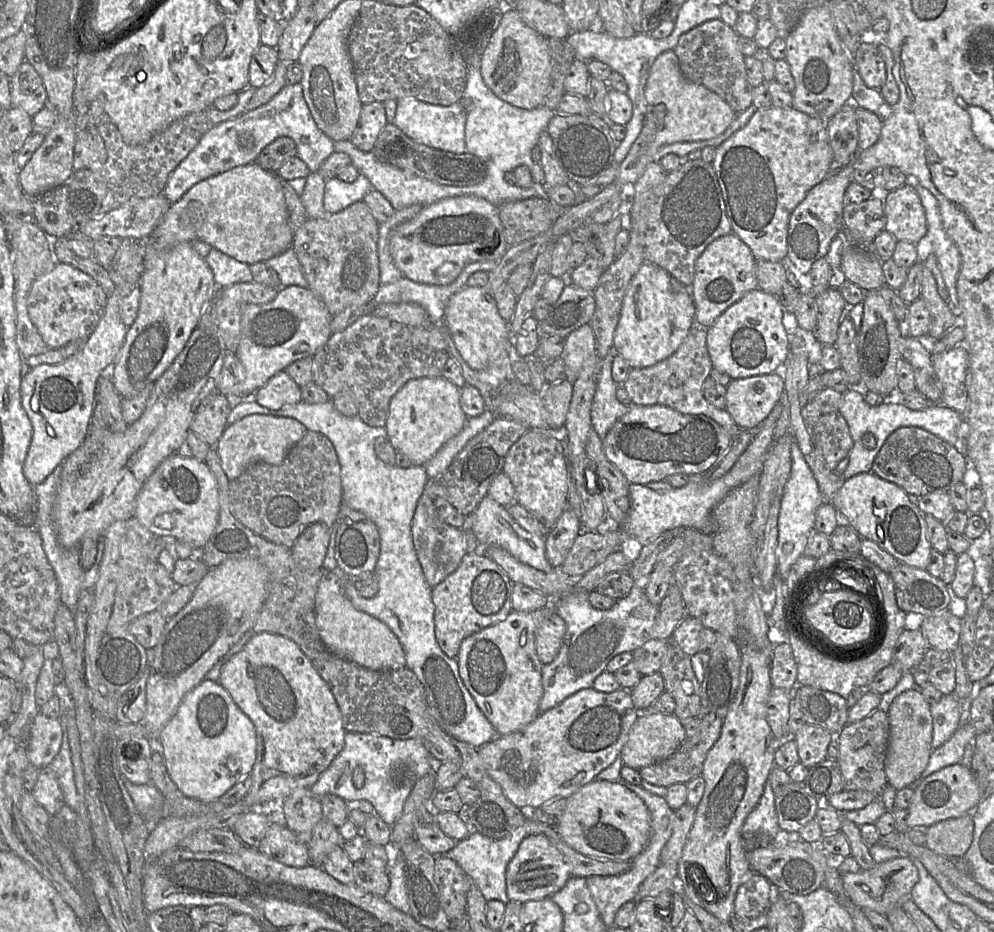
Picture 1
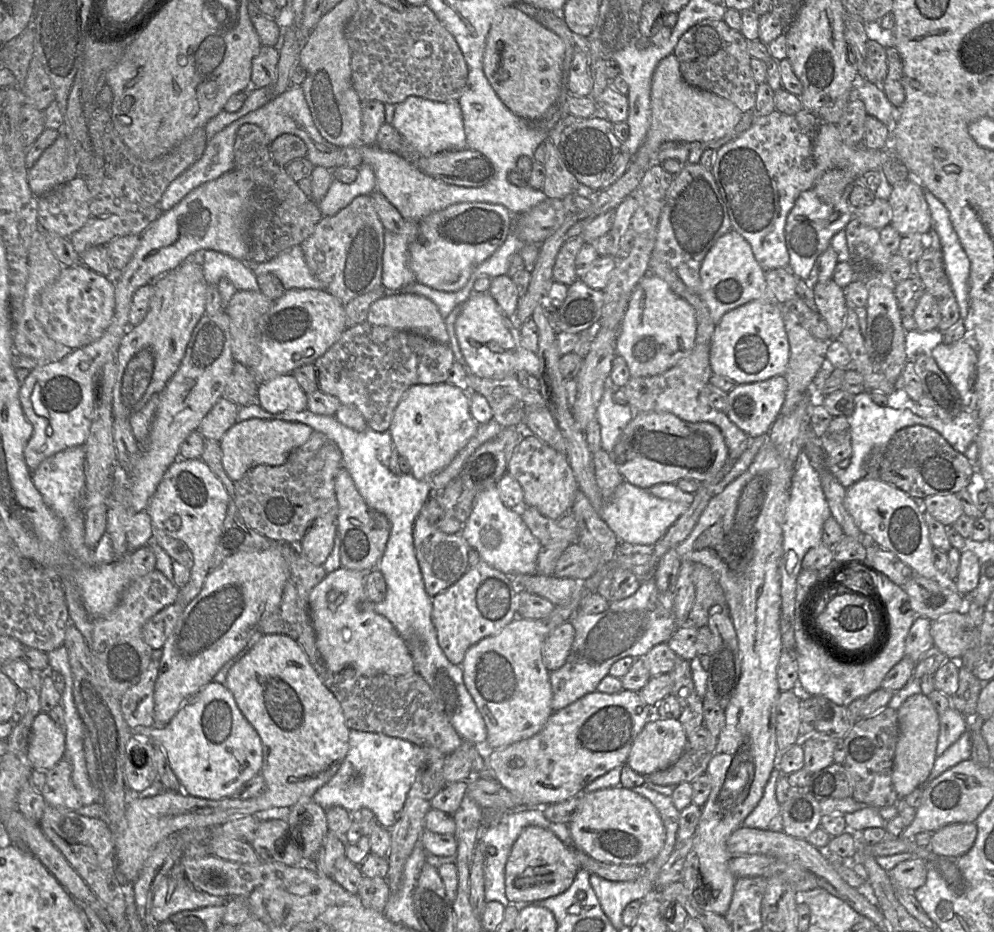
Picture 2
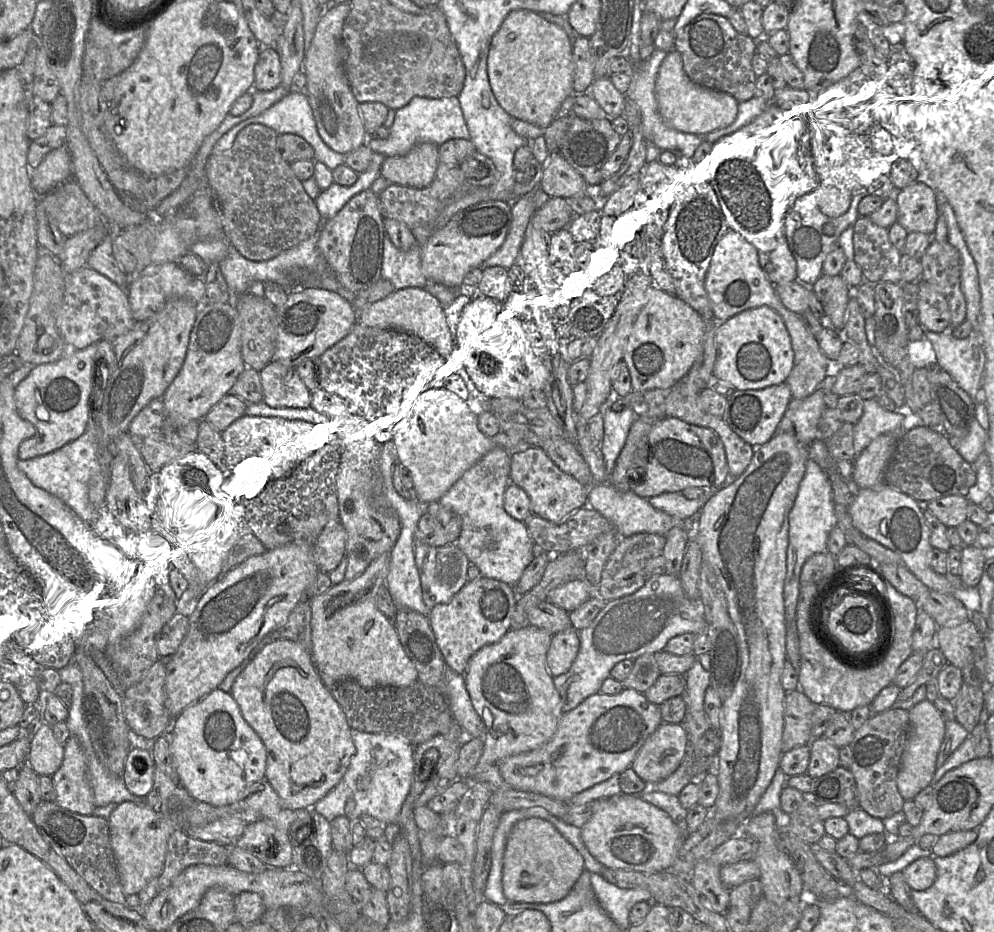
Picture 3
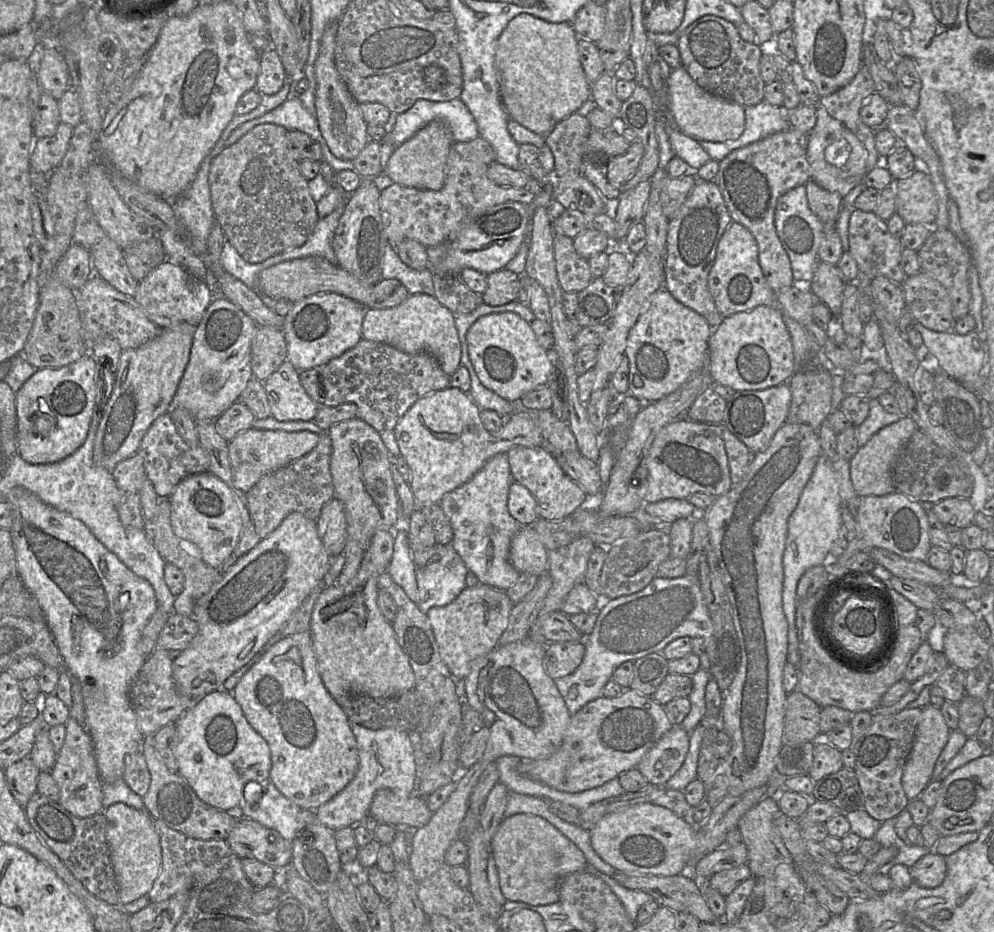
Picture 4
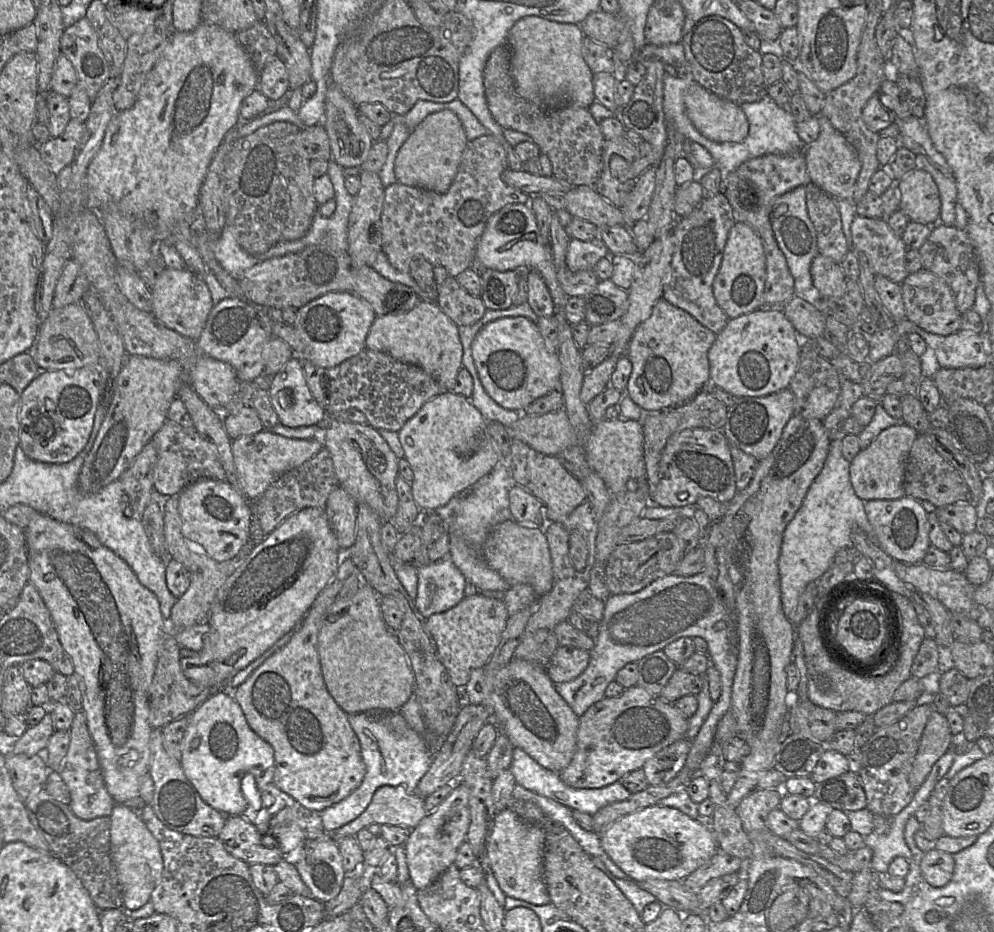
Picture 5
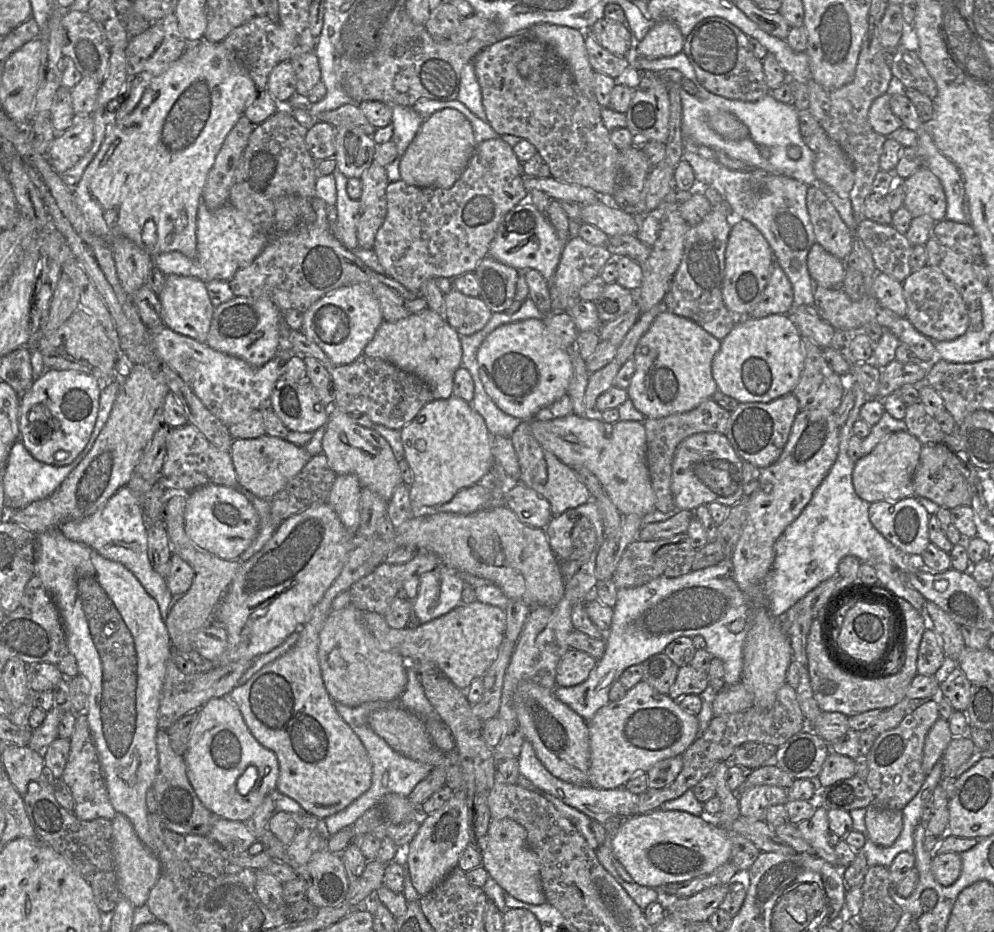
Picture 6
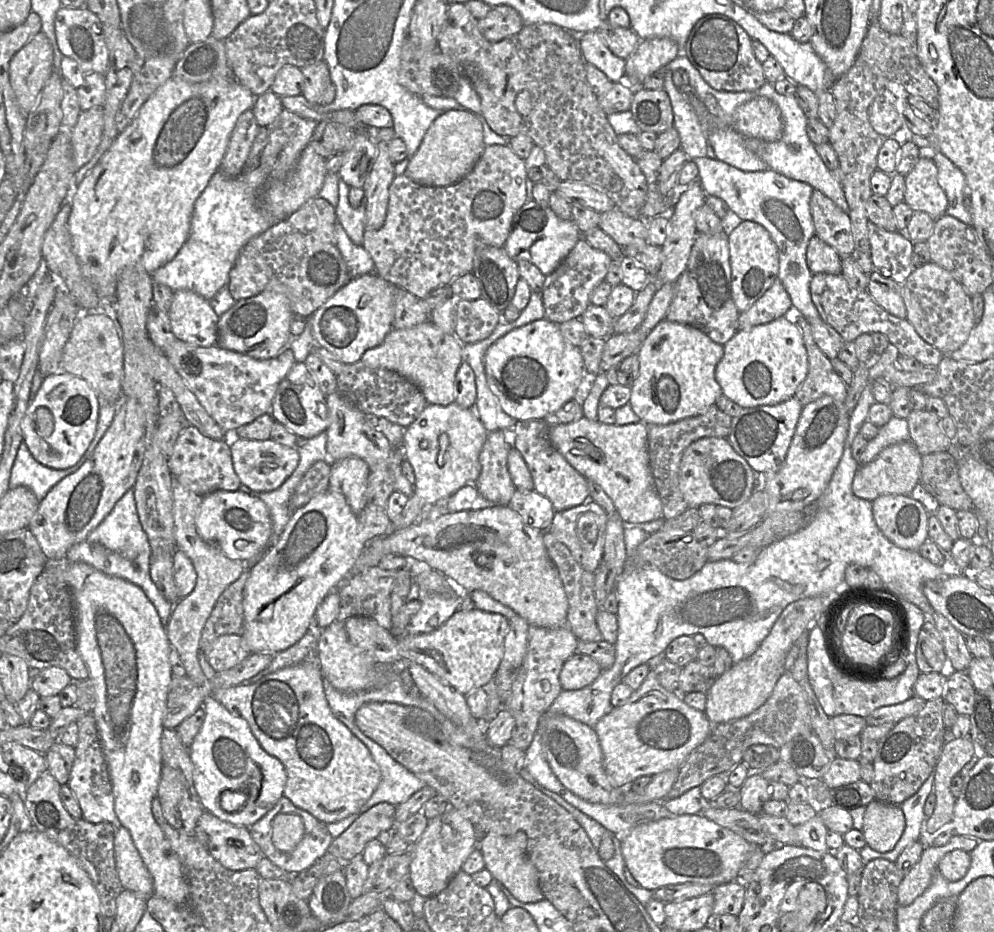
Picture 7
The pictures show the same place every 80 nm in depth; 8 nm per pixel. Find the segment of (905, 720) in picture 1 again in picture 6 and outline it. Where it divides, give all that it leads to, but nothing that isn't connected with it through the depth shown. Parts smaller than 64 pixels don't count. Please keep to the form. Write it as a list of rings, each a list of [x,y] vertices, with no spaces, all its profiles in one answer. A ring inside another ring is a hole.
[[[939,717],[926,735],[923,748],[922,767],[926,776],[941,758],[953,735],[947,720]]]

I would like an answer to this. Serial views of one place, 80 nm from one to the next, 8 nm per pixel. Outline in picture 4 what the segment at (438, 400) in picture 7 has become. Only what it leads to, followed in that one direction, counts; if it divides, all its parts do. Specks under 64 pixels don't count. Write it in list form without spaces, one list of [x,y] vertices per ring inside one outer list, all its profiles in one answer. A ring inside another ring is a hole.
[[[422,293],[410,294],[404,302],[395,307],[366,309],[362,336],[370,341],[391,345],[408,354],[427,352],[433,355],[442,370],[451,376],[461,365],[461,344],[454,316],[435,296]]]

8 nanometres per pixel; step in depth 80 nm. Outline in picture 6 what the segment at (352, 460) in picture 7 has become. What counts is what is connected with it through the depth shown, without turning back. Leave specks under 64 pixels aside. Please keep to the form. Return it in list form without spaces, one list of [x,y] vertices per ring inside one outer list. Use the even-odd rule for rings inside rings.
[[[354,474],[337,475],[327,503],[334,509],[343,526],[357,534],[359,526],[359,502],[362,486]]]

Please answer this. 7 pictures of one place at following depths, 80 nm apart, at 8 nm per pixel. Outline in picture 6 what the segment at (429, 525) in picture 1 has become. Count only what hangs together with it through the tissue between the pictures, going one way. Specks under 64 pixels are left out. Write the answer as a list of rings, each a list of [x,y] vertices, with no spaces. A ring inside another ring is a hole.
[[[441,564],[420,575],[418,594],[412,601],[413,624],[425,624],[455,609],[465,585],[461,574]]]

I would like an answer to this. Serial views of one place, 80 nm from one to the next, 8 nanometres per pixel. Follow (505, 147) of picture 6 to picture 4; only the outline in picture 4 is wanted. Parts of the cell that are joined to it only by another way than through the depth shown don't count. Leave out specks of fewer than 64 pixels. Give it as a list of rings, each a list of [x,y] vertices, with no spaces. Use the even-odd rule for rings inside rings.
[[[481,136],[469,142],[454,142],[451,145],[444,170],[444,185],[440,190],[426,190],[402,186],[393,183],[384,189],[380,195],[380,214],[388,243],[397,251],[397,245],[405,239],[413,239],[424,247],[434,246],[446,240],[453,239],[466,223],[486,212],[493,206],[506,202],[530,204],[535,198],[529,189],[505,188],[499,186],[487,177],[489,165],[496,161],[496,155],[491,144]]]

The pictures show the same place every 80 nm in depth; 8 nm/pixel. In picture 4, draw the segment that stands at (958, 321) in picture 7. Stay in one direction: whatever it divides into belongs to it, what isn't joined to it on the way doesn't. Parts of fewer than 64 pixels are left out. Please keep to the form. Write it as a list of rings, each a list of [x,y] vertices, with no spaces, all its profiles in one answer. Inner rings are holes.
[[[920,271],[905,278],[902,283],[906,308],[914,320],[936,332],[948,332],[953,329],[955,319],[952,316],[951,300],[946,288],[937,280]]]

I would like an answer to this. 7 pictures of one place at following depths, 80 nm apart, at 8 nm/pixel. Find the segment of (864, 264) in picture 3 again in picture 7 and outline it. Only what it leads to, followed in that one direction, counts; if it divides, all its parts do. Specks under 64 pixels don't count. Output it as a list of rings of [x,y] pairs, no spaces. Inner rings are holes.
[[[868,219],[868,239],[874,270],[903,285],[914,270],[914,242],[905,232],[885,230]]]

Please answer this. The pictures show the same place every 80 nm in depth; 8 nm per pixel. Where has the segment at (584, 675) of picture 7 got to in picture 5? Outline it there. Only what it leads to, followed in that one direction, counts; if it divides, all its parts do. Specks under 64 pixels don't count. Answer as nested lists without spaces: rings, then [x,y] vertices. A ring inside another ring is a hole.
[[[559,645],[544,669],[554,684],[569,682],[585,671],[589,661],[590,652]]]

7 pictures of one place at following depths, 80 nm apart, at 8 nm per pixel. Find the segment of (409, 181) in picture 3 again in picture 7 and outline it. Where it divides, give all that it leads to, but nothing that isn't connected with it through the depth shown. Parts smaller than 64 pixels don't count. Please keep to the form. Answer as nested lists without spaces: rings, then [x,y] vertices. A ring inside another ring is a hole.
[[[463,110],[446,111],[428,128],[418,150],[409,157],[404,175],[422,186],[454,185],[472,171],[485,147],[482,124],[473,113]]]

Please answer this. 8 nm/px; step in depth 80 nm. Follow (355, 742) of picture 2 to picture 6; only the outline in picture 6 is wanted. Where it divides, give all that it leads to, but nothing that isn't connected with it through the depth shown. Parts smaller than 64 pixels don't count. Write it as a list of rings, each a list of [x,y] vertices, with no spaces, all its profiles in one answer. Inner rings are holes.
[[[400,698],[391,701],[366,702],[356,707],[335,703],[335,708],[340,717],[359,737],[368,753],[372,764],[372,784],[364,794],[357,798],[347,808],[324,819],[330,836],[344,828],[351,827],[366,811],[378,806],[382,798],[389,793],[396,793],[404,797],[409,797],[418,783],[424,780],[433,768],[431,765],[412,760],[396,752],[369,726],[368,718],[373,711],[387,708],[405,708]]]

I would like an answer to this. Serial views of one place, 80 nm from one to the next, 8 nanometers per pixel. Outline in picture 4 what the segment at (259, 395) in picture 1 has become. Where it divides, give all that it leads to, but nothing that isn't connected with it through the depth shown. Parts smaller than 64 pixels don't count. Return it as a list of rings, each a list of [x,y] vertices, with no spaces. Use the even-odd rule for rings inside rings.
[[[288,362],[284,363],[263,382],[271,411],[271,416],[277,421],[314,421],[318,405],[308,396],[300,383],[299,371]]]

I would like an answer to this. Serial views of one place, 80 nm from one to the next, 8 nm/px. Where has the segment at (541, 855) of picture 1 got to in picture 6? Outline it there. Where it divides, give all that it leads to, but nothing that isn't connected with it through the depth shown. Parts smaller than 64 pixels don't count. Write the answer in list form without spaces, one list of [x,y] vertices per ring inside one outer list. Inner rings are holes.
[[[509,818],[492,819],[483,844],[480,843],[478,848],[482,857],[481,866],[505,893],[532,905],[546,902],[540,880],[539,859],[527,843],[527,832],[523,826]]]

